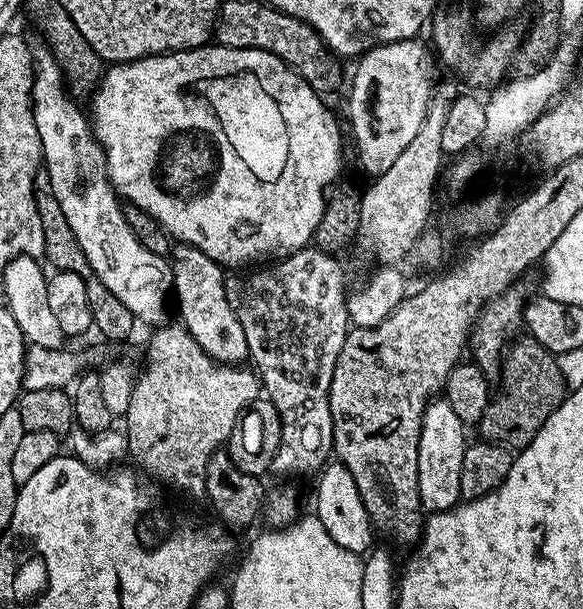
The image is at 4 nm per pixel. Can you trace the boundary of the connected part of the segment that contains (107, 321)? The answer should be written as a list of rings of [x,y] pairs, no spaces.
[[[44,172],[34,177],[34,199],[36,212],[40,212],[40,228],[44,228],[45,261],[47,263],[50,261],[54,270],[76,272],[76,276],[80,276],[80,280],[86,282],[88,304],[94,317],[92,326],[95,331],[98,329],[104,337],[111,338],[114,342],[128,337],[133,332],[134,326],[136,327],[134,314],[128,312],[128,308],[124,308],[124,304],[120,304],[120,300],[98,279],[96,272],[92,272],[92,264],[88,264],[88,256],[84,256],[84,248],[80,248],[80,243],[76,240],[76,232],[72,232],[72,227],[68,225],[68,216],[64,216],[64,212],[60,209],[56,196],[50,190],[48,176]]]

